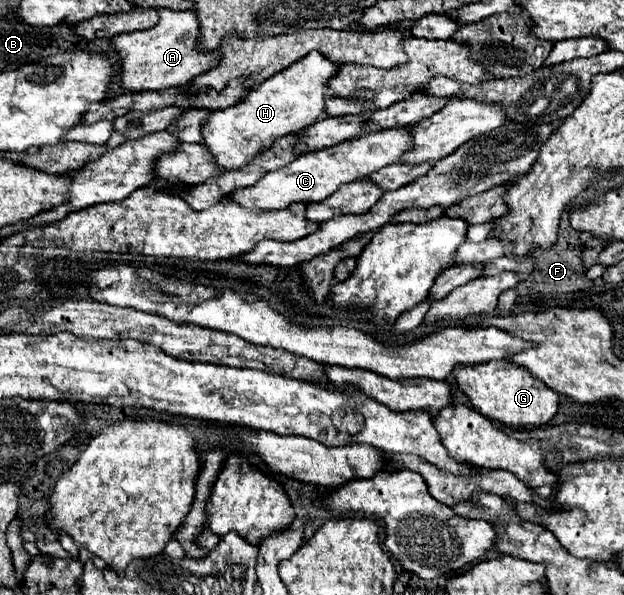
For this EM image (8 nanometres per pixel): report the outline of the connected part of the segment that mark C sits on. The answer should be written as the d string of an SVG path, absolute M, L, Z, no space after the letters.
M393 128L393 130L365 134L365 136L359 136L359 138L317 150L317 152L297 156L297 160L293 160L293 164L287 164L287 168L269 172L253 186L237 188L227 196L249 210L281 210L295 202L303 202L303 204L321 202L327 196L331 196L341 184L361 180L363 176L377 172L383 166L399 162L401 156L411 146L413 146L413 136L409 128Z

